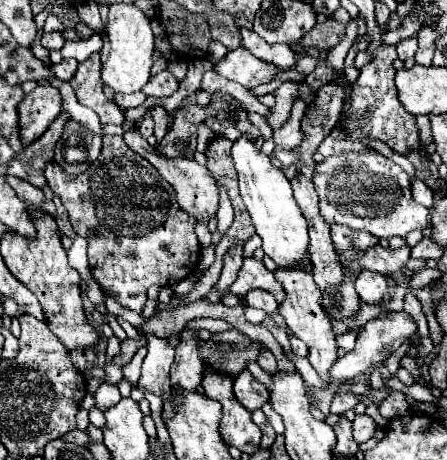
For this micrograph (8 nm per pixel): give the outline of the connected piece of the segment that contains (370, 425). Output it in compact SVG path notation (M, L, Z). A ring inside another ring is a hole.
M365 413L355 417L355 421L353 421L353 437L355 437L357 443L369 441L375 435L375 431L377 431L377 423L375 423L373 417L369 417Z

